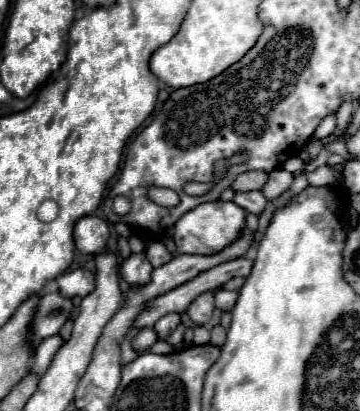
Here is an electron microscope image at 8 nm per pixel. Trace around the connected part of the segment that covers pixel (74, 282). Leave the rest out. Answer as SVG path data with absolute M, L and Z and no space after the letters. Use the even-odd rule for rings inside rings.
M78 267L78 269L72 269L72 271L66 271L62 273L58 279L56 279L58 287L60 287L60 293L64 297L86 297L88 293L94 291L94 273L90 273L88 269L84 267Z

